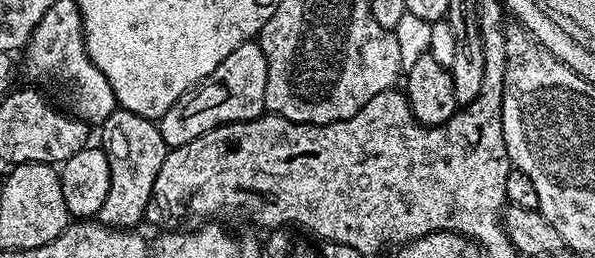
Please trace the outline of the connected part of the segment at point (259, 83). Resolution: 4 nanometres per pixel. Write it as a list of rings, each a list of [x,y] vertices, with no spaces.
[[[246,41],[212,75],[206,78],[185,98],[184,104],[168,107],[166,114],[157,118],[156,124],[167,147],[183,145],[208,131],[233,121],[252,121],[263,116],[266,104],[266,60],[261,44]]]

